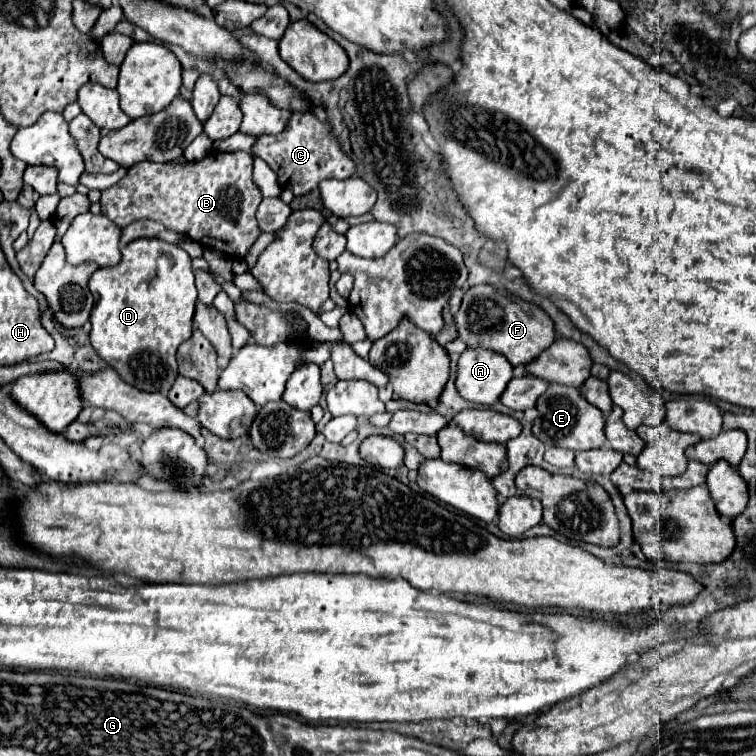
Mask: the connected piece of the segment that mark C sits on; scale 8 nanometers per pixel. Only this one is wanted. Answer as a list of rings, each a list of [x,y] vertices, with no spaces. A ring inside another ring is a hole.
[[[293,113],[283,133],[257,137],[253,153],[265,159],[277,173],[279,185],[289,187],[295,195],[309,193],[323,179],[347,179],[355,173],[355,163],[341,151],[337,139],[329,135],[329,125],[313,113]]]

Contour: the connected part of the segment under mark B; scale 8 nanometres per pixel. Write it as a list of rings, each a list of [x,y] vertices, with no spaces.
[[[213,151],[201,161],[191,161],[185,165],[151,163],[151,161],[141,161],[133,165],[123,181],[101,193],[101,213],[109,217],[119,229],[125,229],[131,221],[153,219],[157,223],[163,223],[171,231],[187,233],[193,241],[203,243],[215,251],[221,251],[229,257],[233,255],[235,259],[245,259],[245,255],[261,235],[261,229],[255,219],[255,211],[261,199],[263,195],[253,181],[253,157],[245,151],[233,151],[233,153]]]

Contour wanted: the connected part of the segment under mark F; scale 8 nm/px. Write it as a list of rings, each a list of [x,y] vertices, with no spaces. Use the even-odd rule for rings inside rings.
[[[493,285],[469,287],[469,291],[465,293],[461,307],[453,319],[457,325],[459,339],[467,347],[491,349],[491,351],[507,357],[507,361],[513,367],[531,363],[533,359],[537,359],[537,355],[541,351],[545,351],[555,341],[553,321],[549,319],[549,315],[533,303],[513,297],[503,287],[499,287],[499,289]]]

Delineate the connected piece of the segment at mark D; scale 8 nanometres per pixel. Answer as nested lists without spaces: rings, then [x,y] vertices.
[[[137,239],[123,247],[121,253],[118,265],[99,267],[89,279],[89,289],[95,297],[95,307],[91,311],[91,345],[95,353],[125,379],[125,383],[141,391],[165,395],[179,375],[175,361],[177,347],[191,337],[191,319],[197,299],[191,257],[177,245],[161,239]]]

